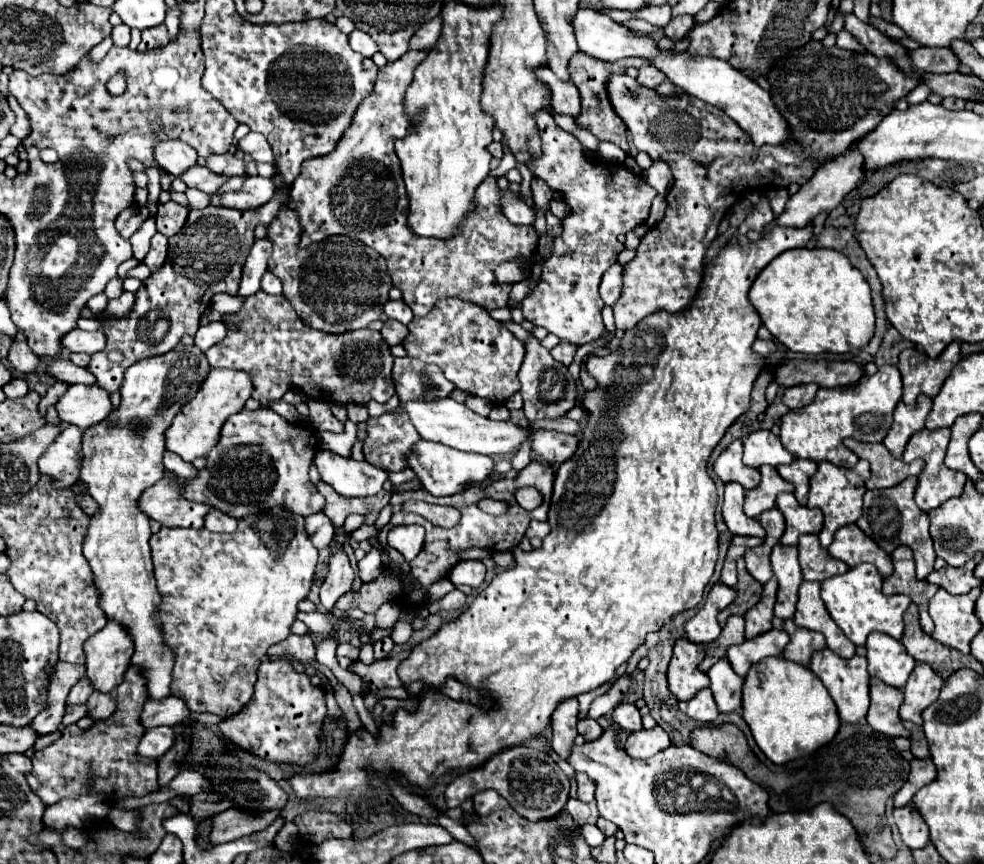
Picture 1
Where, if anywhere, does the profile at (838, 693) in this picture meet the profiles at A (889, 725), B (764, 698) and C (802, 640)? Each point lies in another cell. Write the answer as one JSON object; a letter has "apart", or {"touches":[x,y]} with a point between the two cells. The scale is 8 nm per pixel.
{"A":{"touches":[870,700]},"B":{"touches":[827,691]},"C":{"touches":[813,654]}}

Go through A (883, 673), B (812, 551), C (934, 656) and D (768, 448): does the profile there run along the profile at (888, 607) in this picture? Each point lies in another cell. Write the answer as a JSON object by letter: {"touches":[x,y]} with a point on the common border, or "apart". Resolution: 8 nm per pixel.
{"A":{"touches":[883,633]},"B":{"touches":[835,575]},"C":{"touches":[903,621]},"D":"apart"}

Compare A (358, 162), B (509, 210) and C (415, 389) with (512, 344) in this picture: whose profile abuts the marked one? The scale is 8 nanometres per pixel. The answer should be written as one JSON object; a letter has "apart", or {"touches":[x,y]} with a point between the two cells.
{"A":{"touches":[450,298]},"B":"apart","C":{"touches":[435,365]}}

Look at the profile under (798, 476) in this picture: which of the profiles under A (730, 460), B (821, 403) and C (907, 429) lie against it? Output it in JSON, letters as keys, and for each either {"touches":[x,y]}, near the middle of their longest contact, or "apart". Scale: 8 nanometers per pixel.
{"A":"apart","B":{"touches":[806,459]},"C":"apart"}

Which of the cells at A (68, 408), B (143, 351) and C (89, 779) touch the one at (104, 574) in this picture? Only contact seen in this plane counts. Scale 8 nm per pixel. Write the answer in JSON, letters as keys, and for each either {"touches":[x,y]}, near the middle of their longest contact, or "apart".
{"A":{"touches":[98,423]},"B":{"touches":[144,359]},"C":{"touches":[140,678]}}

